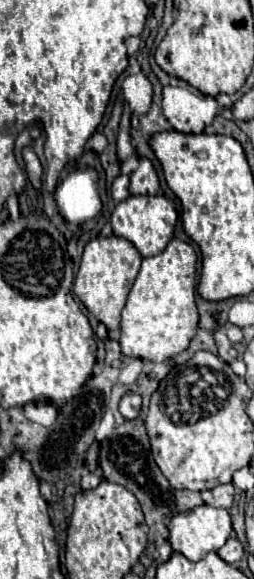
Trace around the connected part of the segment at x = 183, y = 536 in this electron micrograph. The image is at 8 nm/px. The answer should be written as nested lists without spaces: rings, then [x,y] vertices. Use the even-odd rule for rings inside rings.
[[[202,504],[190,512],[174,516],[168,524],[172,550],[182,552],[188,560],[202,560],[208,552],[216,552],[232,534],[230,514],[224,508]]]

